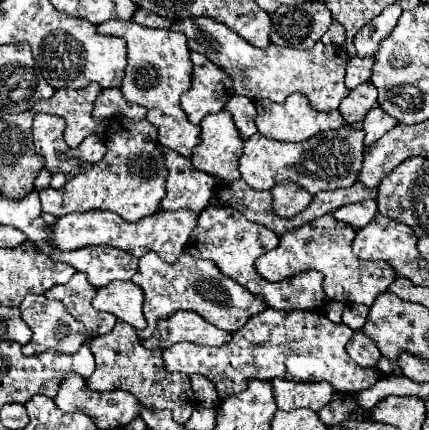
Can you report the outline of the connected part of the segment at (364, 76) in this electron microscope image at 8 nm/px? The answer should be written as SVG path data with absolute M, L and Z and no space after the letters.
M351 58L347 64L347 76L345 76L345 86L353 90L361 82L367 82L371 78L371 68L373 68L373 58Z

